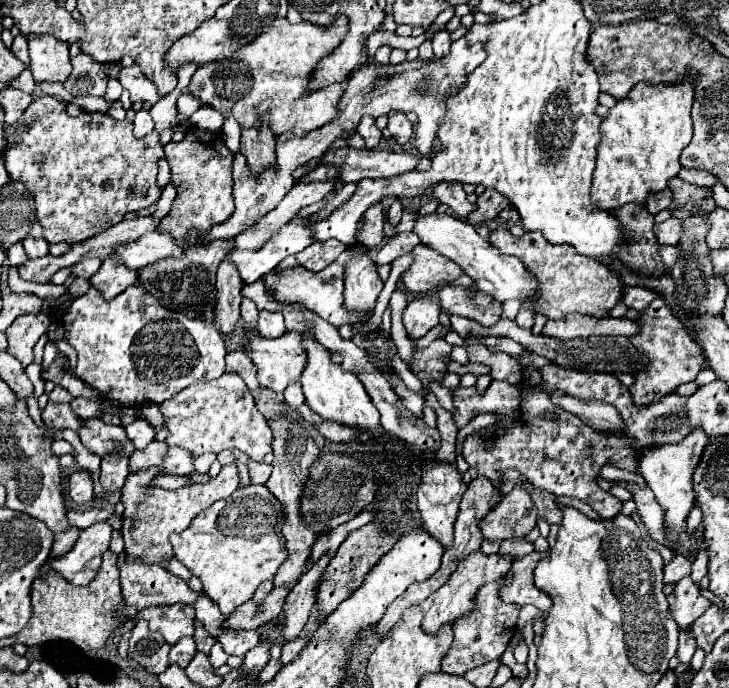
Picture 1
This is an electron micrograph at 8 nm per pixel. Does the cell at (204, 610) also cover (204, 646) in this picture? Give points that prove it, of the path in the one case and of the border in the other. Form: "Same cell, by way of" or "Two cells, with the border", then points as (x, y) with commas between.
Two cells, with the border (196, 621), (201, 622), (201, 624), (203, 624), (203, 626), (205, 627), (205, 630), (207, 630), (207, 632), (217, 640)

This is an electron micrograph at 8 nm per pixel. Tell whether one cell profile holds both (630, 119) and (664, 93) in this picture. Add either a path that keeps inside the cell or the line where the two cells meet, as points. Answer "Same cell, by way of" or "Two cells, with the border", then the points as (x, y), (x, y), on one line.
Same cell, by way of (646, 106)

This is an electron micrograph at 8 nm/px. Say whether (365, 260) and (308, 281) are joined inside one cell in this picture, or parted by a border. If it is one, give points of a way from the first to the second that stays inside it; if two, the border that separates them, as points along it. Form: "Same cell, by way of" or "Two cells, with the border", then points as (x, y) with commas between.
Two cells, with the border (356, 252), (345, 264), (343, 278), (344, 305), (353, 311), (361, 310), (368, 313)

